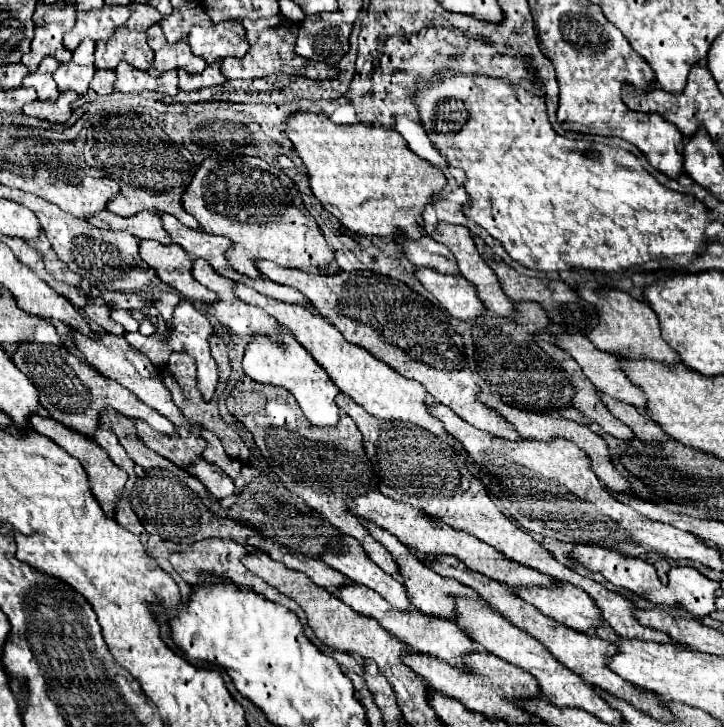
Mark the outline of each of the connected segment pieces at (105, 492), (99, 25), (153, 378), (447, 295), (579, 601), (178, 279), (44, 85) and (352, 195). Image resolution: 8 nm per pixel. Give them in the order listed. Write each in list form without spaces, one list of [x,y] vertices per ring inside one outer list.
[[[34,415],[34,417],[30,419],[30,425],[32,425],[34,431],[38,431],[40,435],[52,439],[58,447],[62,447],[64,451],[68,451],[72,457],[76,457],[76,459],[82,463],[82,467],[84,467],[86,473],[88,473],[90,489],[92,489],[94,497],[98,499],[98,503],[100,503],[100,507],[104,509],[104,513],[114,517],[114,511],[116,511],[116,507],[118,507],[118,501],[120,501],[120,495],[122,495],[124,485],[126,485],[126,481],[128,481],[128,475],[126,475],[122,469],[118,469],[118,467],[110,461],[108,453],[106,453],[94,439],[88,439],[88,437],[80,435],[78,431],[74,431],[74,429],[70,429],[70,427],[58,423],[58,421],[52,421],[52,419],[48,419],[48,417]]]
[[[104,5],[102,9],[82,11],[76,17],[76,25],[64,35],[64,47],[74,51],[84,37],[94,41],[106,41],[114,31],[128,19],[128,9],[124,5]]]
[[[72,331],[72,335],[74,335],[74,339],[72,339],[74,345],[84,353],[86,361],[88,361],[90,365],[94,365],[104,377],[114,379],[114,381],[118,381],[122,387],[130,389],[142,403],[146,403],[146,405],[150,405],[152,409],[156,409],[158,413],[162,413],[162,415],[164,415],[166,419],[170,419],[174,425],[194,427],[192,423],[186,423],[186,417],[184,417],[182,411],[178,411],[178,407],[174,405],[168,387],[166,387],[166,385],[162,383],[162,379],[160,379],[160,369],[154,367],[154,365],[150,363],[150,359],[148,359],[142,351],[138,351],[138,349],[132,347],[132,345],[128,345],[126,339],[124,339],[124,335],[118,337],[118,335],[104,333],[104,335],[100,335],[98,339],[84,337],[84,335],[76,333],[76,331]]]
[[[416,269],[420,283],[442,303],[442,307],[456,319],[474,321],[478,315],[486,313],[486,305],[478,299],[474,285],[460,275],[442,275],[434,269]]]
[[[558,583],[556,587],[518,587],[514,589],[514,593],[526,599],[550,619],[564,623],[574,631],[588,633],[604,625],[598,605],[590,599],[590,595],[586,595],[586,591],[574,585]]]
[[[142,241],[140,257],[158,271],[164,283],[178,289],[186,299],[200,303],[214,303],[214,299],[218,299],[214,291],[202,287],[202,283],[198,283],[194,275],[190,275],[192,257],[186,251],[182,251],[182,247],[178,247],[176,243],[162,245],[158,241]]]
[[[52,57],[42,59],[36,73],[26,75],[26,79],[22,81],[22,87],[36,89],[40,101],[56,101],[58,99],[58,89],[56,89],[56,83],[52,79],[52,73],[58,69],[58,65],[60,63],[56,59],[52,59]]]
[[[296,113],[288,119],[286,133],[294,143],[294,151],[308,169],[312,193],[318,197],[324,209],[330,211],[344,227],[360,235],[378,235],[390,239],[398,239],[398,235],[406,235],[406,239],[422,237],[422,211],[434,199],[434,195],[446,187],[448,181],[442,169],[412,153],[398,131],[360,123],[336,125],[312,113]]]

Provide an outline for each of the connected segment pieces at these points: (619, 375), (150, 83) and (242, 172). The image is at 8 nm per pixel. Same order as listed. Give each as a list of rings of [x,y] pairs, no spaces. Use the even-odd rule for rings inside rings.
[[[562,333],[556,337],[556,345],[576,359],[576,363],[584,369],[586,377],[596,385],[596,389],[600,393],[610,395],[612,399],[618,399],[622,403],[630,403],[638,409],[646,409],[646,395],[642,395],[642,389],[638,389],[638,387],[634,387],[634,383],[630,383],[628,375],[622,371],[622,361],[614,353],[600,351],[598,347],[594,347],[594,343],[590,343],[590,339],[586,335],[580,335],[580,333],[578,335]]]
[[[122,61],[116,67],[116,81],[114,81],[114,91],[120,93],[132,93],[132,91],[160,91],[170,95],[170,87],[176,85],[178,87],[178,79],[174,75],[166,77],[164,81],[150,77],[146,71],[138,71],[132,65],[128,65],[126,61]]]
[[[228,143],[214,145],[212,149],[202,147],[202,153],[196,155],[200,155],[202,159],[198,157],[194,179],[184,191],[184,209],[198,219],[206,233],[228,237],[234,243],[228,253],[228,261],[238,273],[260,277],[258,267],[254,267],[254,259],[276,261],[278,265],[292,269],[316,269],[326,267],[334,261],[334,251],[324,241],[316,219],[312,215],[306,217],[306,205],[294,205],[286,209],[286,203],[304,201],[296,183],[282,175],[280,169],[260,157],[240,155],[238,151],[228,147]],[[298,213],[304,213],[304,217],[298,217]]]

